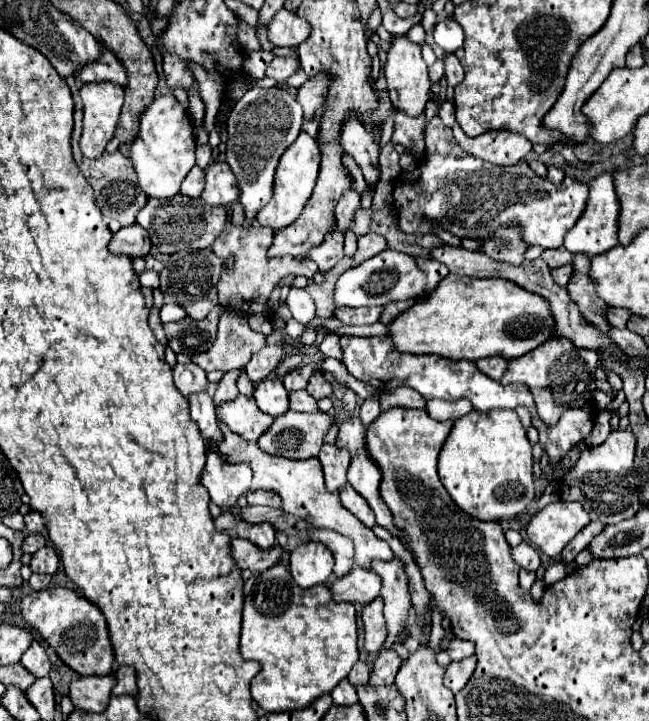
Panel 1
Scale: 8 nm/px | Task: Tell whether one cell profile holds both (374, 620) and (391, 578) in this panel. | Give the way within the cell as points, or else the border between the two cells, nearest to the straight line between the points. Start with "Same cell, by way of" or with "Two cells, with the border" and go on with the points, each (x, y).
Two cells, with the border (380, 596), (384, 602), (383, 614), (386, 620), (386, 627), (388, 628), (388, 638), (385, 642), (385, 648)

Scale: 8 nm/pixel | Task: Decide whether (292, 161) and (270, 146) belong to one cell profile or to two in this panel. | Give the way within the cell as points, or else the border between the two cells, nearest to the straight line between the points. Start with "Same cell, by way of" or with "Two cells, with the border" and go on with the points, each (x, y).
Two cells, with the border (254, 223), (256, 213), (271, 201), (275, 172), (279, 165), (280, 157), (283, 157), (288, 147), (294, 144), (294, 141), (296, 141), (301, 133)

